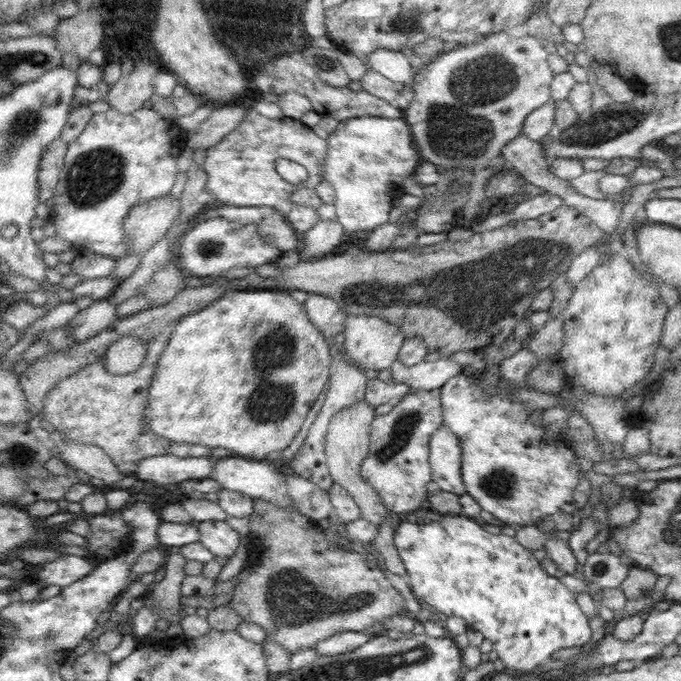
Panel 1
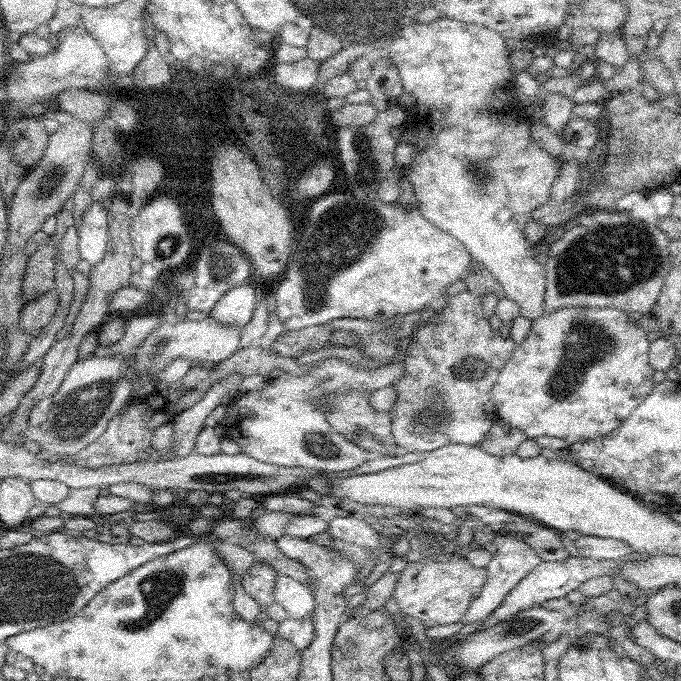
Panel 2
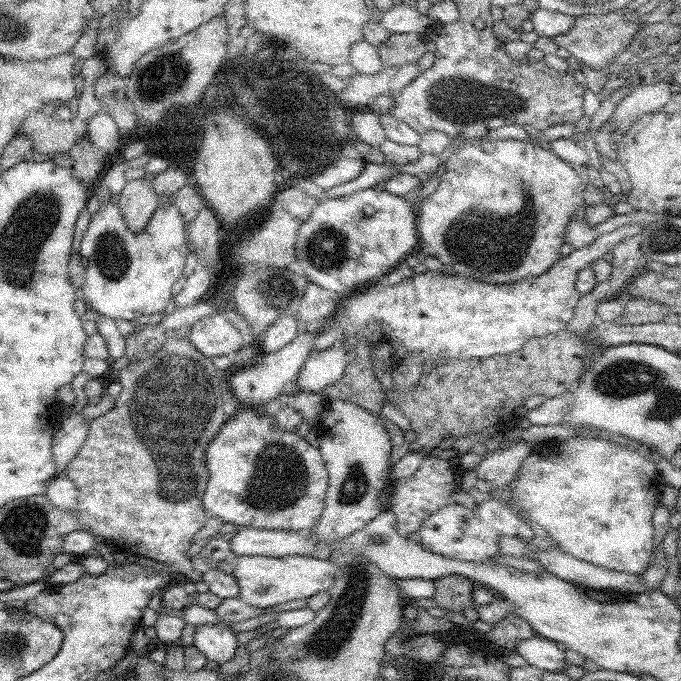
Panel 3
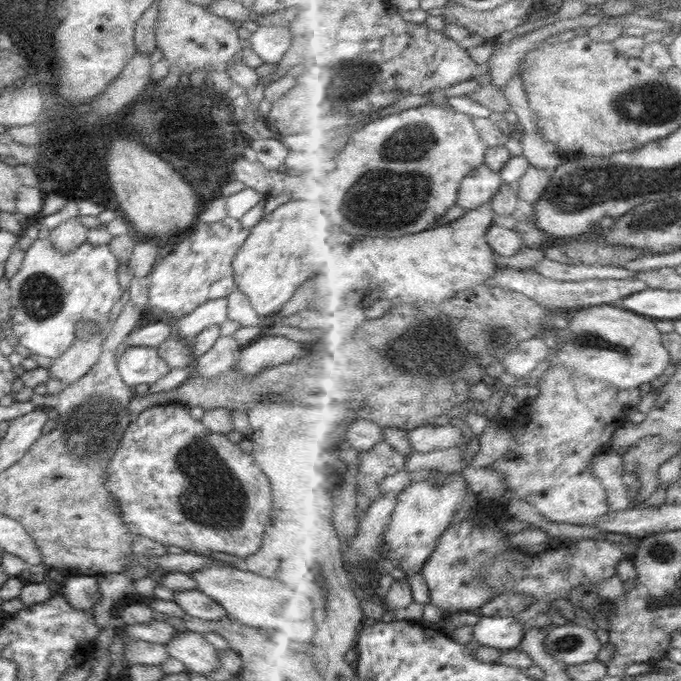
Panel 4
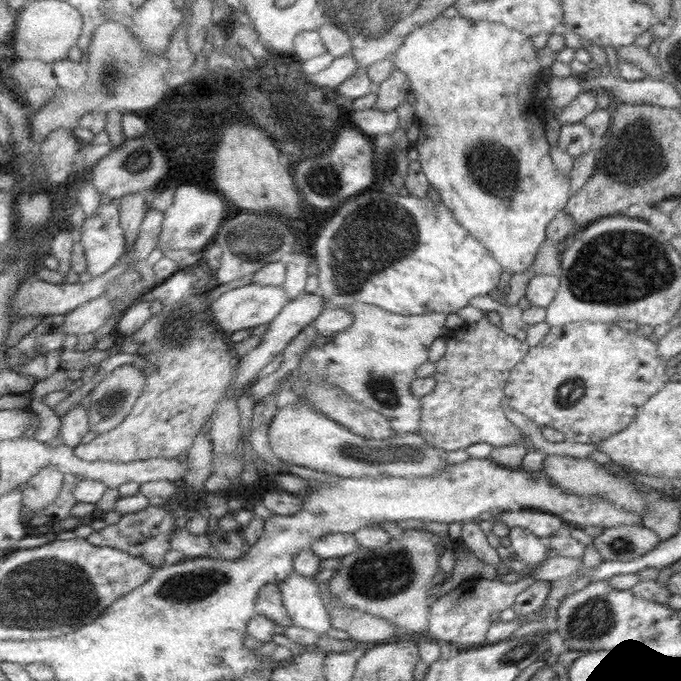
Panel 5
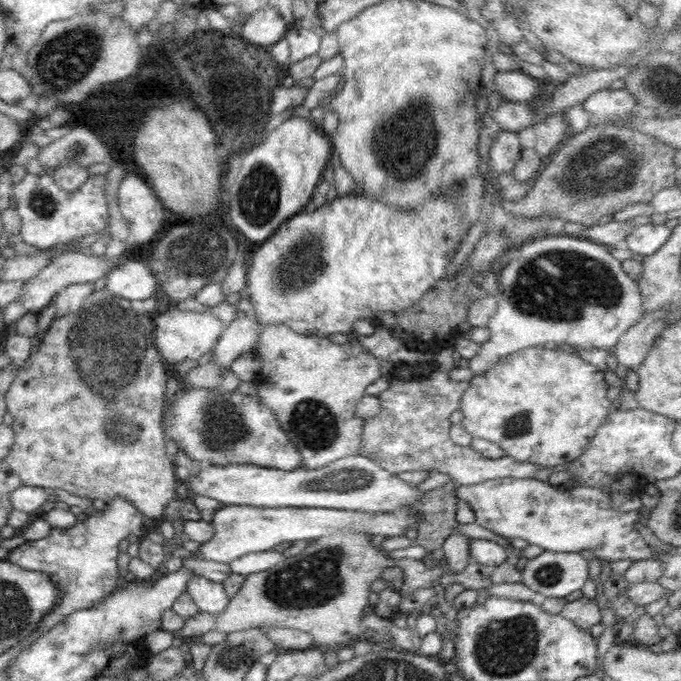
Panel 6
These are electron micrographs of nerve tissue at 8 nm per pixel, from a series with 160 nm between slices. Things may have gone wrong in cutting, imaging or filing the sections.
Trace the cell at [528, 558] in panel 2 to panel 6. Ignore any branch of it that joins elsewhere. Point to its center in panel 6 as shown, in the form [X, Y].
[456, 547]

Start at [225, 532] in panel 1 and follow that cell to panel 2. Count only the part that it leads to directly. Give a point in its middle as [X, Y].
[294, 597]

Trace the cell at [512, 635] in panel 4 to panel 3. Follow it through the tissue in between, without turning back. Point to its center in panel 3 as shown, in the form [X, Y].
[541, 654]

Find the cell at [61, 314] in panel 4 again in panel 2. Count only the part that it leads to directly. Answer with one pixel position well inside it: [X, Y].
[92, 233]

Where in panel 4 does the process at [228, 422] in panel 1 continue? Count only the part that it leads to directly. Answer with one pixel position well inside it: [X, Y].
[175, 483]

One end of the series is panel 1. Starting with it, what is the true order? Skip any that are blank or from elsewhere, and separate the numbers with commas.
1, 4, 3, 6, 5, 2

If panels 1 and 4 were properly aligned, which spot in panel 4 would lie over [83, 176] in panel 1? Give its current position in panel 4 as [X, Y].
[36, 294]

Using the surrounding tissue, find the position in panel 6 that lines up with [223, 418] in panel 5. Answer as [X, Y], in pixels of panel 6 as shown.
[152, 457]

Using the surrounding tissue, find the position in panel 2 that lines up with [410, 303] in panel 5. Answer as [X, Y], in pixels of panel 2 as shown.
[380, 303]

